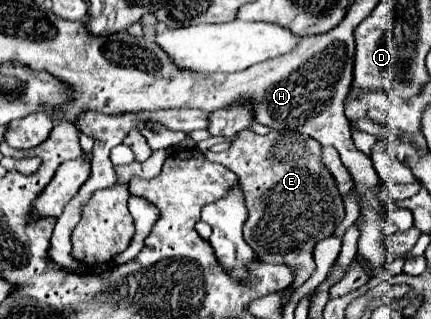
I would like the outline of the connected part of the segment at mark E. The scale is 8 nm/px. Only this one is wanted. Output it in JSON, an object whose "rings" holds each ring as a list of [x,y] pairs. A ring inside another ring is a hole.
{"rings":[[[245,129],[235,135],[227,151],[207,151],[207,157],[211,161],[221,161],[241,179],[249,211],[243,225],[243,239],[255,251],[257,259],[271,265],[283,263],[291,267],[295,275],[291,287],[301,287],[315,273],[315,243],[333,235],[345,219],[343,197],[335,177],[327,171],[321,159],[321,145],[297,131],[271,129],[261,137]]]}

